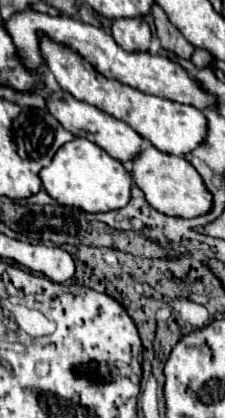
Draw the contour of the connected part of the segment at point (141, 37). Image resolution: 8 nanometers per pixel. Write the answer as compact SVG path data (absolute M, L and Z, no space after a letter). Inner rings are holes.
M127 17L113 21L113 39L125 51L147 51L151 41L151 29L143 17Z

